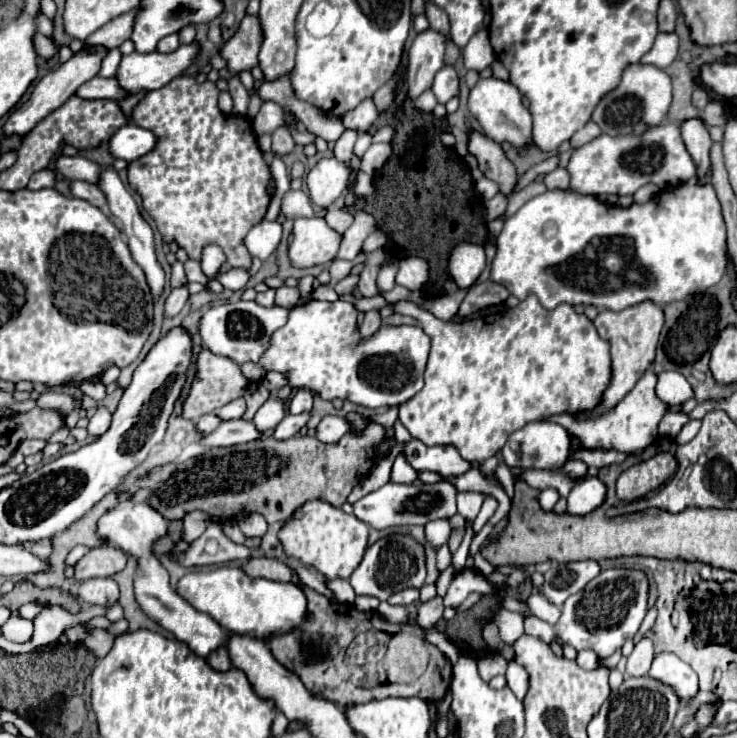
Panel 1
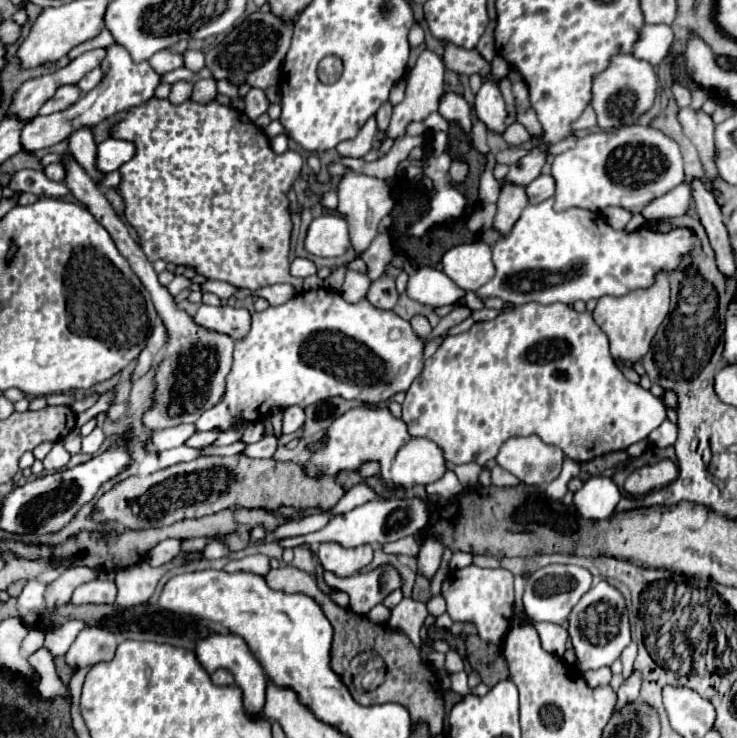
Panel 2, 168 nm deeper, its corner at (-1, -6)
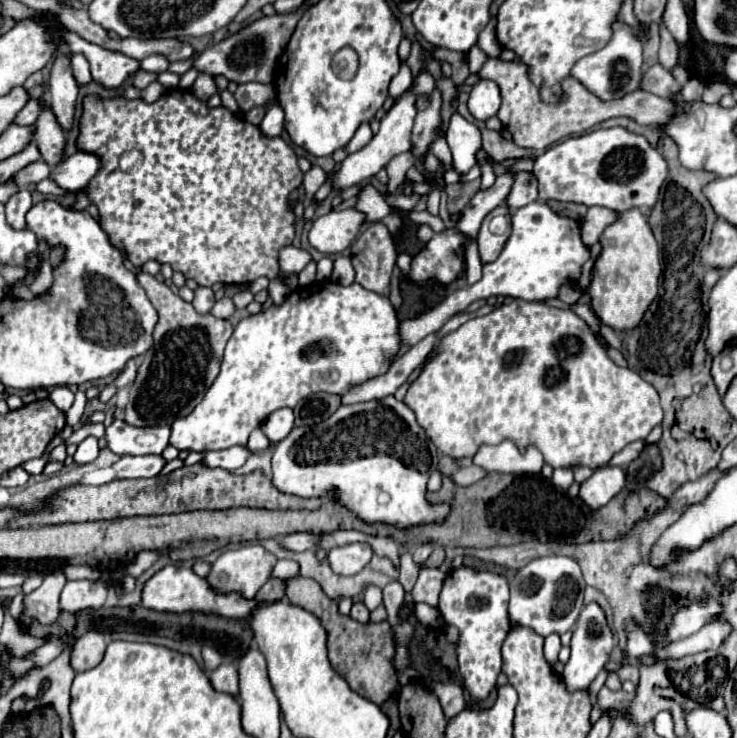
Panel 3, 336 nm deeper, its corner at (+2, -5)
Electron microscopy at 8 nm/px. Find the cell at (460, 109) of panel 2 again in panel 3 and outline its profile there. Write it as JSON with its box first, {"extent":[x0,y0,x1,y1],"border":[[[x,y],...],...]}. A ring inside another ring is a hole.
{"extent":[445,113,481,173],"border":[[[453,113],[445,139],[453,153],[453,169],[467,173],[475,165],[475,153],[481,149],[481,133],[459,113]]]}

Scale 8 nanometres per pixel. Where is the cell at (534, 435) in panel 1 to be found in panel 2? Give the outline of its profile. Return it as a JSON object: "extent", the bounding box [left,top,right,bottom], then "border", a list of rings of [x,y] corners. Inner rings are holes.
{"extent":[496,436,564,486],"border":[[[526,436],[506,440],[496,462],[524,484],[542,486],[560,474],[564,456],[560,448],[544,444],[538,436]]]}

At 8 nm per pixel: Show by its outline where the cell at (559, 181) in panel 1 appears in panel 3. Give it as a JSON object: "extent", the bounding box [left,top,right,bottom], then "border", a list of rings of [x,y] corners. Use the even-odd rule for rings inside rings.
{"extent":[505,173,537,211],"border":[[[517,173],[515,175],[515,183],[513,189],[509,193],[509,197],[505,199],[505,203],[515,211],[519,207],[525,207],[527,203],[537,199],[537,179],[533,173]]]}

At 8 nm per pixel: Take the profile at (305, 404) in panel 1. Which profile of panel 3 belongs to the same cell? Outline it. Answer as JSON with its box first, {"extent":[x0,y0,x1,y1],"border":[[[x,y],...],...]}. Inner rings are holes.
{"extent":[261,409,293,443],"border":[[[277,409],[273,411],[273,415],[269,415],[269,419],[265,419],[265,423],[261,425],[265,435],[269,437],[271,443],[277,443],[281,439],[285,439],[291,429],[293,429],[293,411],[291,409]]]}

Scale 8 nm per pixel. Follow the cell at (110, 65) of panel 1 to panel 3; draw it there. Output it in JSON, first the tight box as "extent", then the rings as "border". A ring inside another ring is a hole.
{"extent":[71,55,91,87],"border":[[[73,55],[71,57],[71,69],[73,69],[73,77],[77,81],[79,87],[91,83],[91,71],[89,71],[89,61],[83,55]]]}

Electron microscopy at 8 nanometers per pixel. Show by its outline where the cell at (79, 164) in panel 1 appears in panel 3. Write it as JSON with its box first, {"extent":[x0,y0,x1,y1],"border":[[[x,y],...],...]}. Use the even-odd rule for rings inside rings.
{"extent":[13,159,51,187],"border":[[[39,159],[37,163],[31,163],[29,167],[21,169],[17,175],[13,175],[13,179],[17,179],[19,187],[27,187],[31,183],[39,183],[39,181],[47,179],[49,175],[51,175],[51,167],[43,159]]]}

